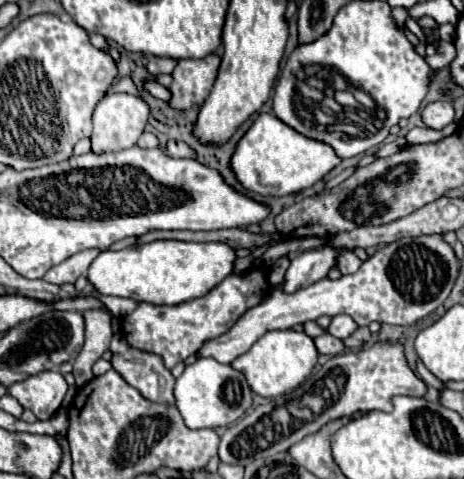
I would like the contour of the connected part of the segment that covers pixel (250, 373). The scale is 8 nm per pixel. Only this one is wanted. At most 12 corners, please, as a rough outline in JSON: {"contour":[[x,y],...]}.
{"contour":[[273,330],[231,362],[253,394],[295,390],[317,364],[305,332]]}

